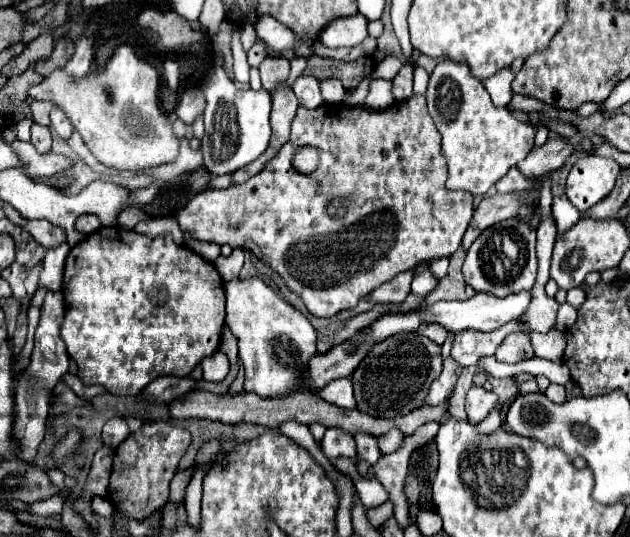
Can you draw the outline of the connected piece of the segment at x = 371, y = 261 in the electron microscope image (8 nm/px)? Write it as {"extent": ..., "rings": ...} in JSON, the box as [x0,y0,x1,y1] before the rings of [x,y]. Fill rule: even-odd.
{"extent":[179,94,473,318],"rings":[[[413,94],[409,100],[395,102],[387,110],[379,110],[379,112],[367,110],[365,106],[347,106],[347,104],[323,104],[315,110],[299,106],[297,116],[295,116],[293,126],[291,126],[289,142],[269,160],[269,164],[265,164],[265,168],[257,176],[249,178],[243,184],[233,184],[233,186],[221,188],[221,190],[205,190],[199,196],[195,196],[179,212],[179,226],[183,232],[187,232],[187,230],[193,232],[193,238],[197,238],[201,242],[215,242],[219,246],[229,244],[231,248],[251,250],[261,262],[269,264],[283,278],[283,282],[289,286],[289,290],[293,290],[303,300],[303,304],[307,306],[307,310],[313,316],[331,318],[341,310],[353,308],[365,294],[369,294],[375,288],[379,288],[381,284],[389,282],[399,272],[411,270],[413,266],[417,266],[421,262],[451,256],[457,252],[457,248],[461,246],[461,238],[469,226],[471,216],[473,216],[473,196],[471,196],[471,192],[465,192],[465,190],[447,190],[445,180],[447,180],[447,168],[445,168],[445,158],[441,156],[441,138],[439,138],[439,132],[437,132],[437,128],[431,120],[429,112],[427,112],[425,96]],[[303,146],[313,146],[319,152],[319,166],[311,174],[301,174],[291,164],[295,152]]]}

